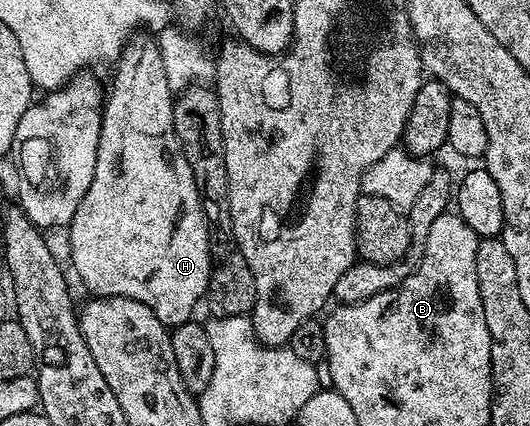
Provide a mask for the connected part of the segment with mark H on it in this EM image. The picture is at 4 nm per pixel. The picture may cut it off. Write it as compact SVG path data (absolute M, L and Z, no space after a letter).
M135 32L123 44L116 58L114 86L111 89L109 86L102 112L96 171L68 226L71 259L95 298L130 297L146 304L167 327L173 327L191 320L198 300L207 296L212 268L212 230L192 167L188 167L188 159L174 130L176 95L168 87L160 47L153 36L145 37L141 32Z

